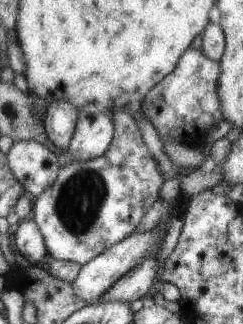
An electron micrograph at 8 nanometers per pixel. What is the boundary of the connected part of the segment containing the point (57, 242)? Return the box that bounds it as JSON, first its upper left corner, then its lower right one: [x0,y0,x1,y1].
[32,110,164,265]

